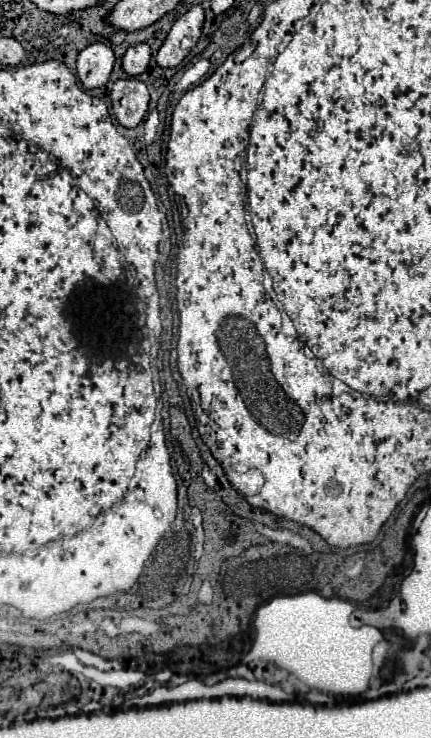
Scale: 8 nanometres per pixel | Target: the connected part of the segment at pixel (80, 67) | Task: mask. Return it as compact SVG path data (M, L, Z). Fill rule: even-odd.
M104 43L88 45L76 57L76 71L84 89L96 89L106 85L112 67L114 67L114 53Z

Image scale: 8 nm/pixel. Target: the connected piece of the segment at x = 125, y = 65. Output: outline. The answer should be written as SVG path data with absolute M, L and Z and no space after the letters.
M146 43L130 47L122 57L122 69L128 75L140 75L146 71L150 61L150 47Z

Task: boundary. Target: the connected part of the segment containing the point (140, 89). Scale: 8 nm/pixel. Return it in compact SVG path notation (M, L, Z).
M118 79L110 91L112 111L120 125L136 127L148 111L148 87L138 79Z

